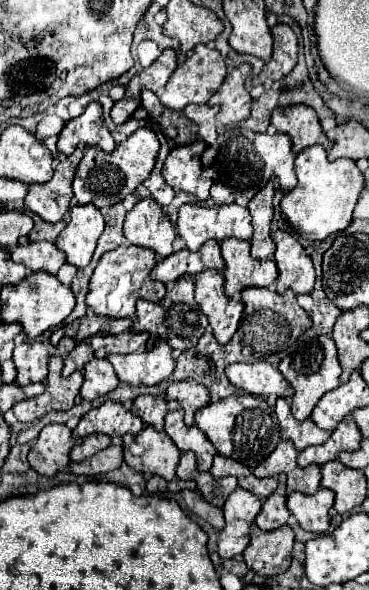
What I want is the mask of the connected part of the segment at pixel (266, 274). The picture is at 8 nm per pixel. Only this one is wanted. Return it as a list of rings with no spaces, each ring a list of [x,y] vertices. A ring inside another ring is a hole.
[[[228,238],[220,242],[222,246],[222,258],[226,262],[226,284],[224,290],[232,298],[244,288],[250,286],[262,286],[262,288],[274,288],[278,270],[274,262],[262,262],[250,256],[250,242]],[[272,268],[272,270],[270,270]]]

